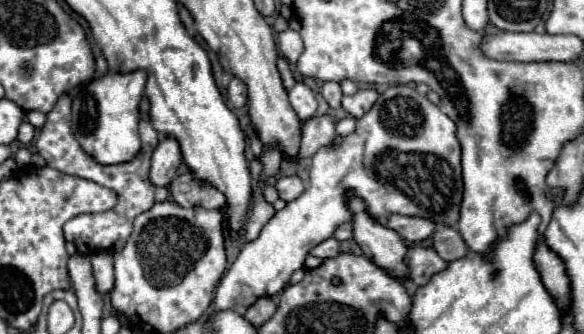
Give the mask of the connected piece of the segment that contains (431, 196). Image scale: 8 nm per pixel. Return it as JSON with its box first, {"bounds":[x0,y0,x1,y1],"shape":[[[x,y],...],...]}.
{"bounds":[216,86,462,314],"shape":[[[390,86],[386,92],[380,94],[380,98],[374,102],[374,106],[370,108],[370,112],[366,112],[360,120],[356,120],[356,130],[348,136],[344,136],[336,146],[334,144],[328,144],[324,146],[322,150],[318,150],[314,156],[312,156],[312,168],[310,168],[310,188],[304,190],[302,196],[298,196],[296,200],[288,202],[286,208],[278,210],[272,220],[264,226],[264,232],[258,236],[258,240],[254,242],[246,242],[240,256],[236,258],[236,262],[230,266],[230,270],[222,276],[220,284],[218,284],[218,290],[216,290],[216,310],[236,310],[240,314],[246,312],[246,308],[250,304],[254,304],[256,298],[260,296],[274,296],[278,292],[284,290],[284,286],[288,284],[290,276],[298,270],[298,268],[304,268],[304,258],[306,254],[318,246],[318,242],[324,242],[326,238],[332,236],[332,232],[342,224],[342,222],[348,222],[350,220],[350,210],[346,206],[346,200],[344,200],[344,194],[346,190],[352,188],[360,198],[364,198],[364,202],[368,204],[368,212],[374,216],[374,218],[384,218],[384,216],[390,216],[390,214],[406,214],[406,216],[422,216],[422,218],[430,218],[434,220],[436,224],[446,224],[446,226],[454,226],[458,222],[458,214],[460,214],[460,202],[462,202],[462,168],[460,168],[460,146],[458,146],[458,138],[456,138],[456,130],[454,130],[454,122],[450,122],[450,118],[446,114],[442,114],[442,110],[432,104],[426,96],[420,96],[414,88],[410,86]]]}

